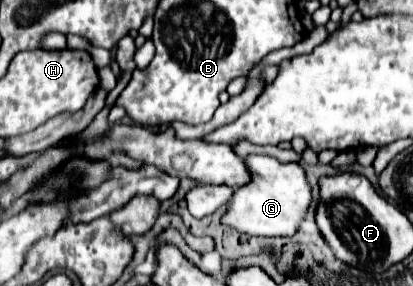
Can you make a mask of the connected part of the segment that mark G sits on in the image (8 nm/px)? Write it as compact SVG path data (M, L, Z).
M247 156L247 162L251 168L251 182L235 190L223 224L253 236L295 236L313 200L305 170L295 162L285 164L273 156Z

